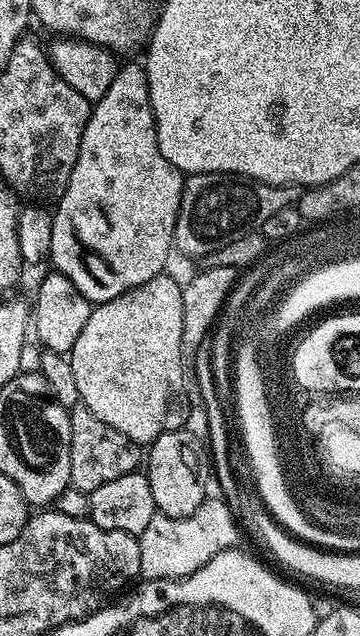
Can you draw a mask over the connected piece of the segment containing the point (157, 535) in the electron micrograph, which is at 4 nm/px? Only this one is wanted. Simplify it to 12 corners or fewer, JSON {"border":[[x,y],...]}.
{"border":[[208,496],[138,535],[144,579],[188,578],[238,547],[237,514]]}

